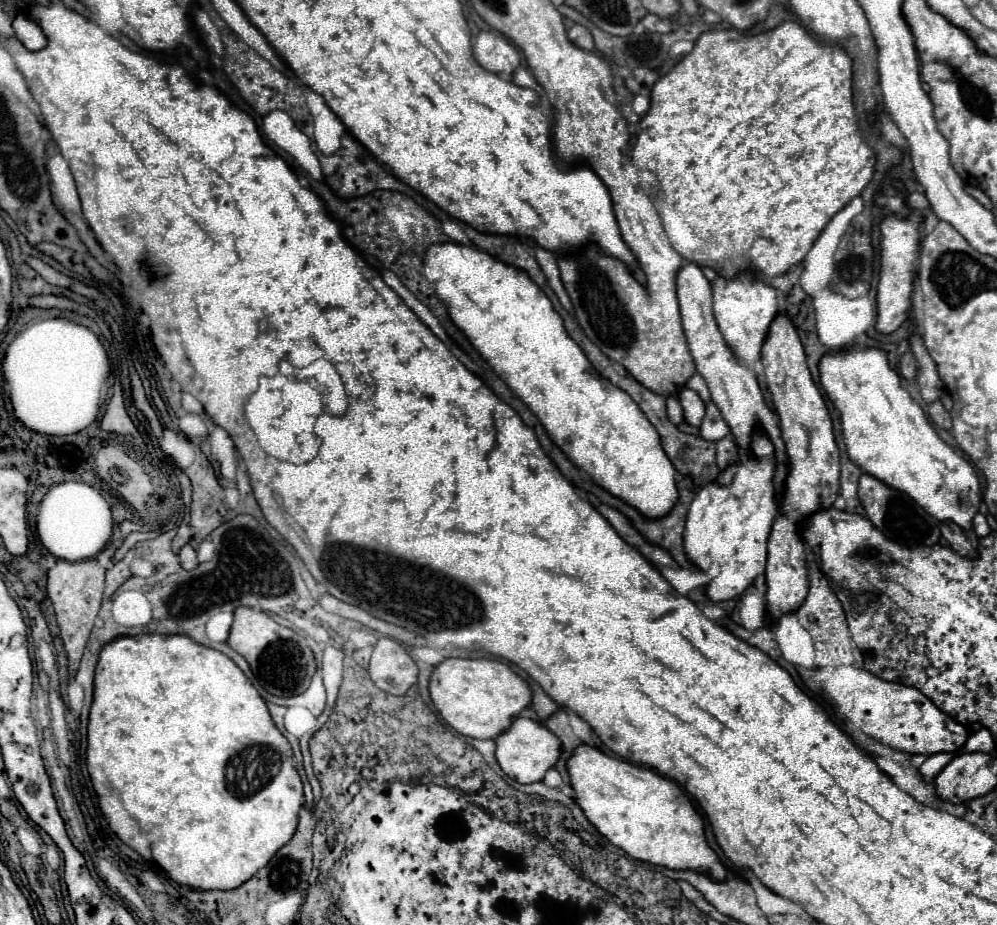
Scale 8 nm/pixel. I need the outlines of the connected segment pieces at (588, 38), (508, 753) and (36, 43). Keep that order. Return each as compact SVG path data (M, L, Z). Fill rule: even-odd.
M573 25L571 29L569 29L569 39L577 45L577 47L581 47L581 49L585 49L585 51L593 51L593 35L591 35L591 31L587 29L587 27L583 27L583 25Z
M521 715L515 717L511 725L495 737L495 743L497 743L495 755L497 755L499 767L503 769L507 777L515 779L517 783L541 781L545 771L557 763L559 749L561 749L561 741L545 725L541 725L535 719L521 717Z
M17 13L13 19L13 31L15 37L29 49L29 51L41 51L47 45L47 37L43 29L25 13Z

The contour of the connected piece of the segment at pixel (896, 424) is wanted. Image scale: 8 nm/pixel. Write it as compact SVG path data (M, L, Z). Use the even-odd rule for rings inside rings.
M869 347L827 353L819 361L819 375L821 387L841 413L843 439L849 459L857 463L865 473L877 477L879 481L885 481L889 487L905 491L937 521L949 519L963 529L971 529L973 517L978 513L981 503L981 485L977 471L961 452L937 435L934 426L927 421L927 414L923 413L925 409L920 407L917 399L907 393L907 389L901 385L899 375L891 369L885 351Z

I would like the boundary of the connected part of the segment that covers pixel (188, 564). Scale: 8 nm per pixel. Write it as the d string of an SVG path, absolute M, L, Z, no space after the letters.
M189 543L181 547L181 551L179 551L179 563L181 563L183 569L187 569L187 571L191 571L191 569L195 569L195 567L199 565L197 555L195 555L195 549L193 549Z

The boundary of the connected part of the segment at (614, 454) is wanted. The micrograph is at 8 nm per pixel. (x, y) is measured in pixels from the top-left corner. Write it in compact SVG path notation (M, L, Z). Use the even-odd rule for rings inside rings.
M457 243L429 247L425 261L423 275L435 287L439 299L447 305L453 323L469 337L473 347L511 387L511 391L529 405L547 429L549 437L575 465L587 471L597 485L615 497L621 497L635 509L641 509L645 517L661 517L665 509L675 505L675 469L661 449L657 431L625 391L595 373L587 357L581 353L581 347L567 335L563 321L547 295L527 277L525 271L509 267L471 245Z

